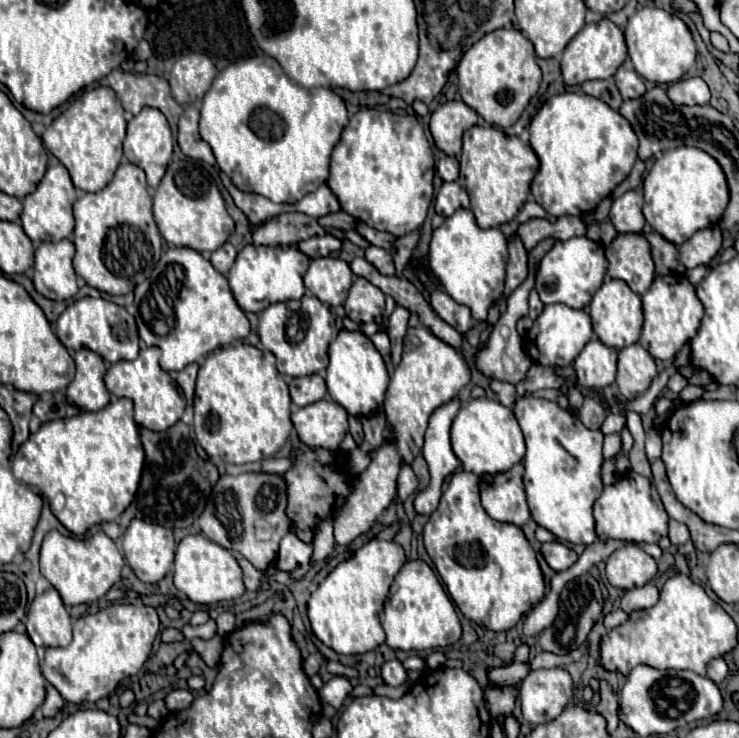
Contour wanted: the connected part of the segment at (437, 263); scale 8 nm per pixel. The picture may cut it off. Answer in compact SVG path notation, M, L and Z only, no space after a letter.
M458 209L452 217L434 229L430 239L428 263L434 277L440 281L444 291L458 303L472 309L476 321L486 321L490 305L500 297L504 289L506 273L506 249L508 241L500 229L480 229L470 209Z

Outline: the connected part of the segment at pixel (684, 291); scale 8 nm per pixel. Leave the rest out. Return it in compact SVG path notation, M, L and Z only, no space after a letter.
M664 275L656 277L652 287L646 295L642 295L644 303L644 329L640 335L640 345L650 351L654 359L674 359L676 353L682 349L684 343L688 343L698 327L700 319L704 315L704 307L696 297L694 285L686 279L686 275Z

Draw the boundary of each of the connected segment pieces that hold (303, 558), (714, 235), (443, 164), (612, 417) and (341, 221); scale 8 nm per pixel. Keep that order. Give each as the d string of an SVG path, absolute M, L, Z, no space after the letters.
M290 529L280 541L276 567L284 571L292 571L298 565L308 565L310 557L312 557L312 543L298 539L298 535Z
M716 225L702 229L678 247L678 261L686 269L708 265L712 257L720 251L720 245L722 245L722 231Z
M444 156L436 164L437 174L445 182L456 181L459 176L459 162L455 157Z
M612 413L605 419L600 429L604 431L604 435L608 435L608 433L620 433L624 423L626 423L626 419L624 419L622 413Z
M344 211L330 213L330 215L326 215L326 217L320 217L318 223L340 230L354 230L356 226L355 219L352 219L352 217L350 217L348 213L344 213Z

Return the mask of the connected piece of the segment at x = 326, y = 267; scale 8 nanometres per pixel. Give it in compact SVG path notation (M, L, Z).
M318 257L310 263L304 275L304 285L322 303L336 307L346 301L352 279L354 275L346 261L338 257Z

